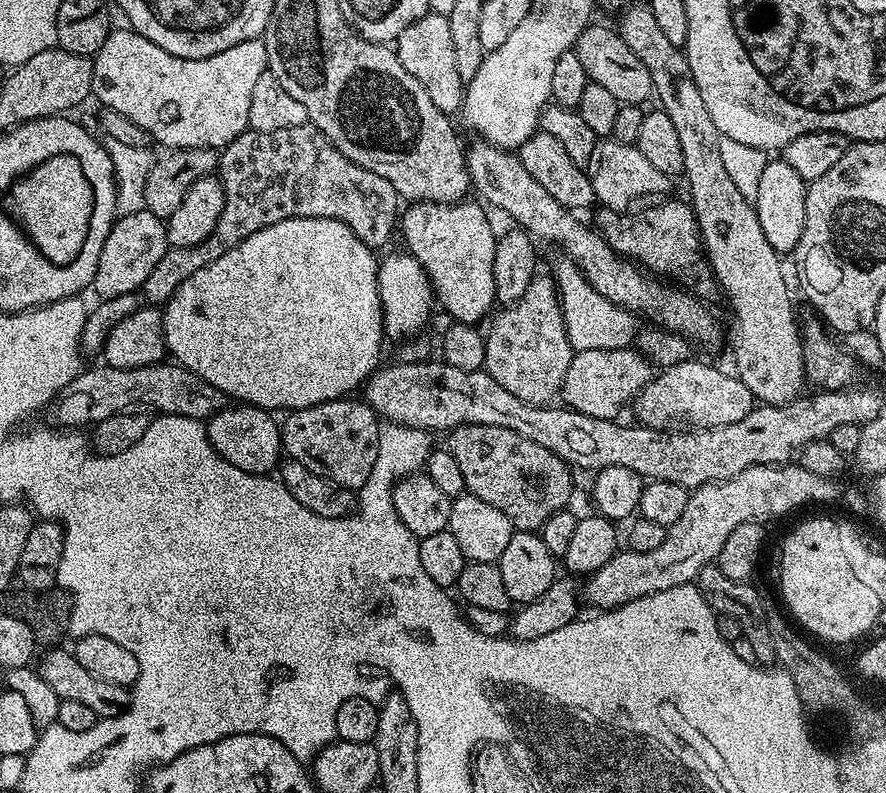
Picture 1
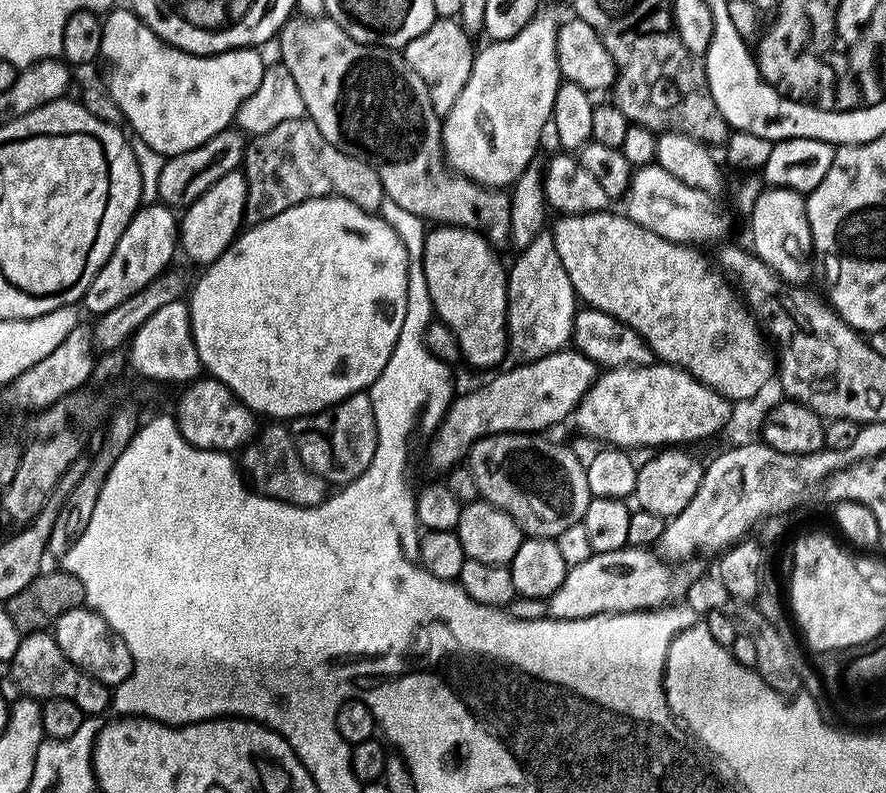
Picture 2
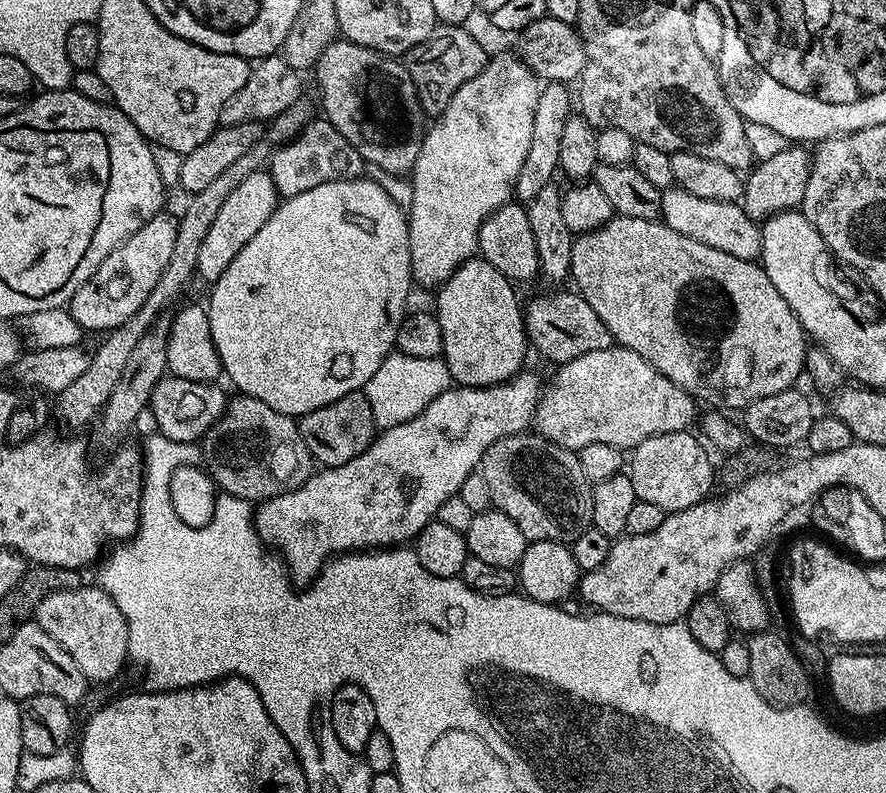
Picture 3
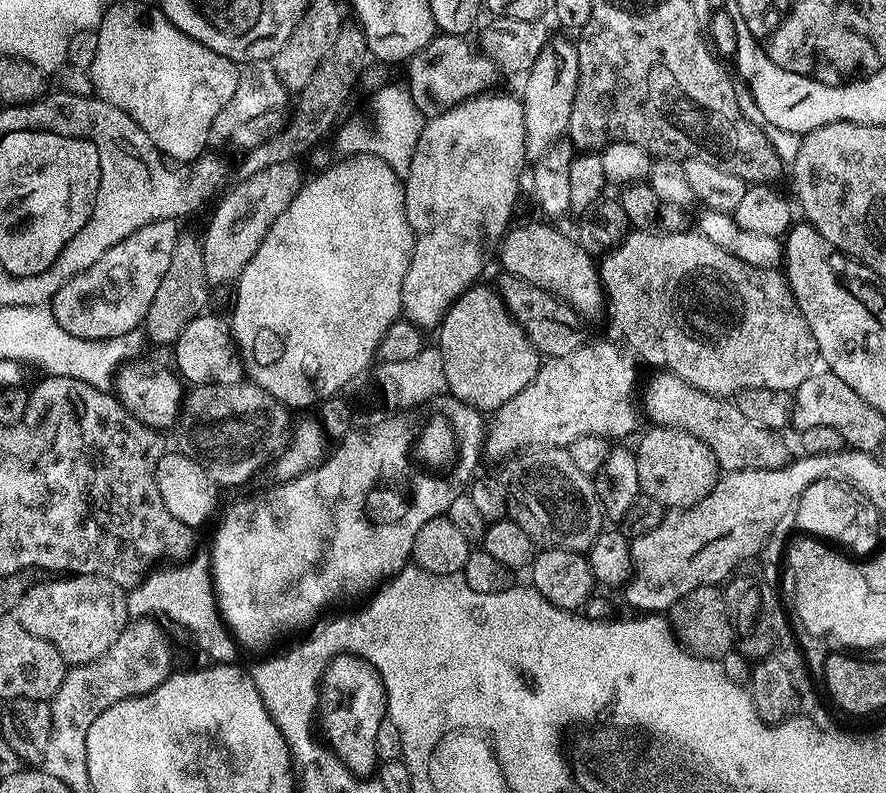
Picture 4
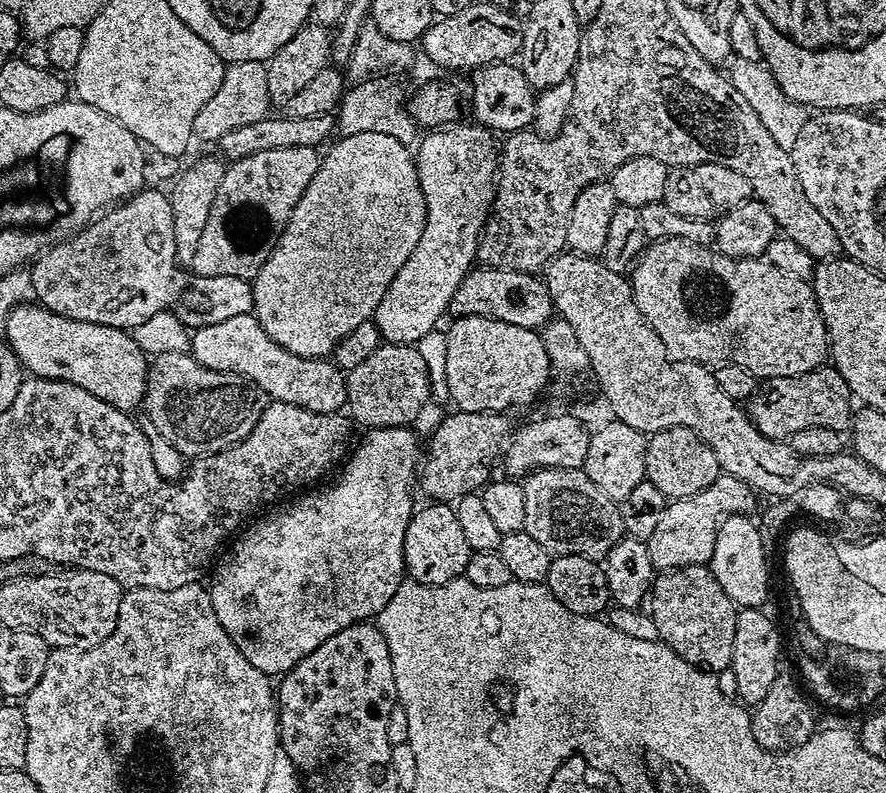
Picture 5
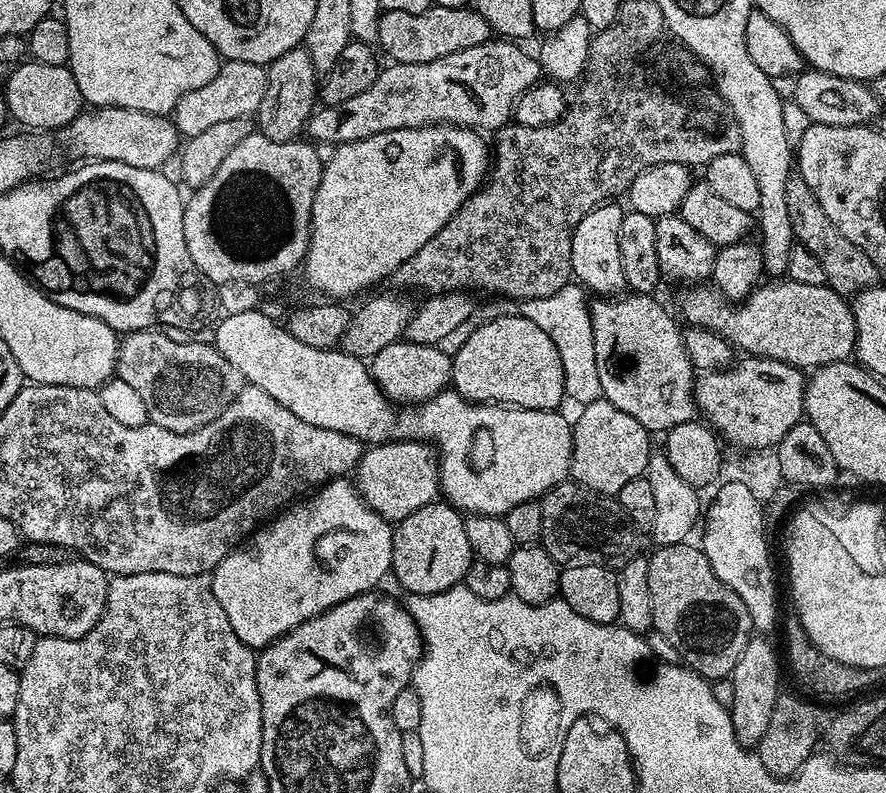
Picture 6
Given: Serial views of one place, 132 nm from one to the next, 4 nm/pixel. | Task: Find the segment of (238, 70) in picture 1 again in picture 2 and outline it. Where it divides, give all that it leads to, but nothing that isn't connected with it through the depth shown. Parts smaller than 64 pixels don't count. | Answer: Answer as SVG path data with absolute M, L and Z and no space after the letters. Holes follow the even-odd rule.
M127 6L113 7L102 20L102 46L99 59L104 60L103 87L118 104L127 127L133 128L135 139L146 142L165 158L186 154L194 146L202 146L214 134L224 132L235 121L236 112L258 90L266 61L256 48L235 48L213 56L195 56L167 44L150 26L146 26Z

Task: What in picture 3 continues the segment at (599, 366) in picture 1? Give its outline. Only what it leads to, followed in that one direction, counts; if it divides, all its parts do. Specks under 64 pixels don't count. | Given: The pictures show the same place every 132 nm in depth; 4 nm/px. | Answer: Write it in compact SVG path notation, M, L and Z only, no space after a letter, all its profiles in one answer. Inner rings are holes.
M521 371L503 384L492 384L488 388L447 388L430 402L430 406L426 406L421 416L383 429L371 446L358 454L358 458L352 458L342 466L321 467L313 471L302 486L259 501L254 508L254 523L260 539L278 553L291 579L300 586L311 584L324 565L337 554L404 546L415 541L420 531L436 519L442 502L457 495L462 482L466 482L471 472L479 469L481 458L490 446L494 446L494 442L527 433L533 427L542 383L528 371Z

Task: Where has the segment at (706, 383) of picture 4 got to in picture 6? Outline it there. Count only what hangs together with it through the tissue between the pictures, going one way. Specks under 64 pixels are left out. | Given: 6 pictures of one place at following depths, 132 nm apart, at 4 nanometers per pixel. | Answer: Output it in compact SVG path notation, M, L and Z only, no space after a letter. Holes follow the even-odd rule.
M776 278L773 284L761 283L753 288L745 300L733 306L712 286L688 286L680 296L679 315L688 319L689 325L697 328L708 328L723 336L729 344L740 348L749 357L768 356L772 360L784 360L801 370L815 370L821 364L829 364L835 360L847 360L853 355L856 346L856 323L851 303L829 288L827 284L806 286L802 282L794 282L787 278Z

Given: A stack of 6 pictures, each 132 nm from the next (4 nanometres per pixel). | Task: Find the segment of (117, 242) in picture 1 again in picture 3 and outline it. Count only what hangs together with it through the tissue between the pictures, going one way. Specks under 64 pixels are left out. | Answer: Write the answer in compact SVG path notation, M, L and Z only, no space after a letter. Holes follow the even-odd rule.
M161 210L150 222L146 222L130 238L123 240L98 266L98 270L74 294L70 313L74 322L85 333L107 334L122 326L130 314L134 314L150 298L150 290L158 286L166 262L170 262L170 250L174 250L174 238L178 234L177 217L168 210Z

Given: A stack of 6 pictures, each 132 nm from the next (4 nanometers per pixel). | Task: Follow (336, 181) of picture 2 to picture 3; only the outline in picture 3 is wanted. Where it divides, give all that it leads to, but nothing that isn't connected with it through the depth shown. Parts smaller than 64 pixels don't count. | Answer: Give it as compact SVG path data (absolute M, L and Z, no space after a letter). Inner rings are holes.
M326 118L313 119L298 133L295 140L283 144L272 153L270 171L277 193L287 198L306 194L306 190L314 190L314 186L322 186L335 180L354 180L365 171L364 159L338 134L338 130Z

